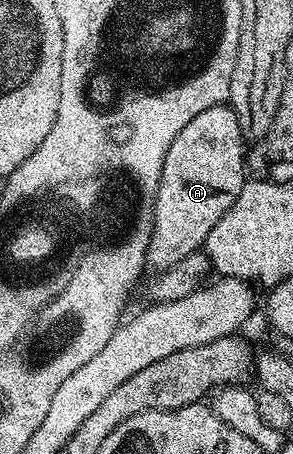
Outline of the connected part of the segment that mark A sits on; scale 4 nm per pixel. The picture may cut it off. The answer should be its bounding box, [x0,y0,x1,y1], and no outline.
[146,105,246,272]

